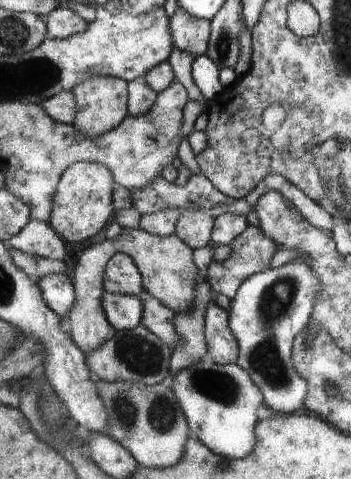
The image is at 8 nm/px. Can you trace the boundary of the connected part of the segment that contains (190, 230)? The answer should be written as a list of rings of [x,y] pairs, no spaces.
[[[187,209],[181,212],[174,234],[178,235],[179,239],[182,239],[183,243],[187,243],[189,247],[197,249],[209,244],[213,226],[213,215],[209,215],[207,211]]]

